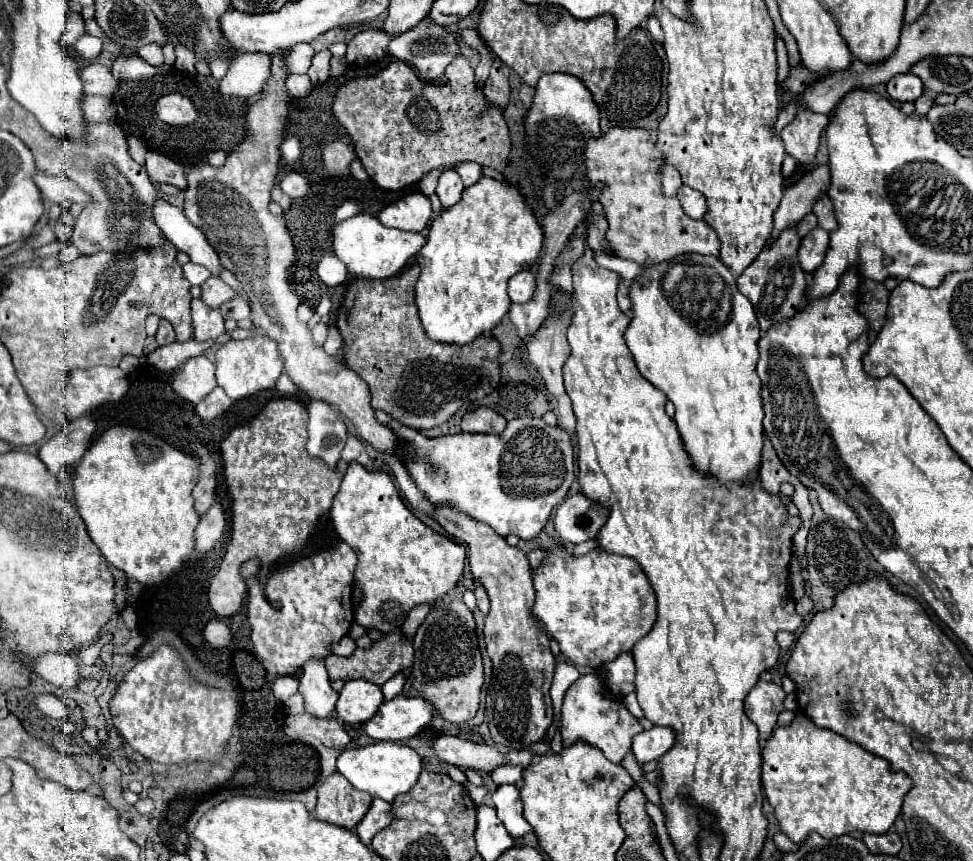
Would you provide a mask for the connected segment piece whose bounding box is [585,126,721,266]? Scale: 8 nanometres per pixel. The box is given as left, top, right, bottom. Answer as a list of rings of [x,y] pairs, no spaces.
[[[615,126],[597,140],[591,140],[585,150],[589,180],[593,184],[607,184],[599,202],[603,204],[609,222],[609,232],[605,236],[609,248],[619,258],[637,262],[639,266],[659,266],[681,254],[719,256],[721,244],[717,232],[703,220],[689,218],[677,198],[661,194],[661,152],[655,150],[655,142],[655,130]]]

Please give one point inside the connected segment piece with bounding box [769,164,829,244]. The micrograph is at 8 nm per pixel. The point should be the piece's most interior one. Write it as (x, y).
(798, 200)

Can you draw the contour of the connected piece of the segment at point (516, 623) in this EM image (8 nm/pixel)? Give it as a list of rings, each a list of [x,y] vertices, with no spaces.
[[[447,506],[435,508],[435,520],[449,534],[467,544],[471,572],[489,594],[491,610],[485,616],[483,636],[487,654],[493,662],[493,678],[487,686],[485,714],[493,740],[505,748],[521,750],[523,746],[541,740],[553,722],[549,686],[555,670],[555,656],[551,654],[545,626],[531,612],[535,606],[533,570],[527,554],[509,546],[491,526],[471,520]]]

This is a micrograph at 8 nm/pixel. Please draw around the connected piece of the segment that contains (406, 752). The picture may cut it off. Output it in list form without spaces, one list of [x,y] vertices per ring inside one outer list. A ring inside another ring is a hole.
[[[375,742],[361,748],[347,748],[337,758],[337,772],[341,776],[345,776],[357,790],[383,798],[385,802],[393,802],[395,796],[407,794],[417,784],[421,768],[421,756],[413,748],[395,742]]]

